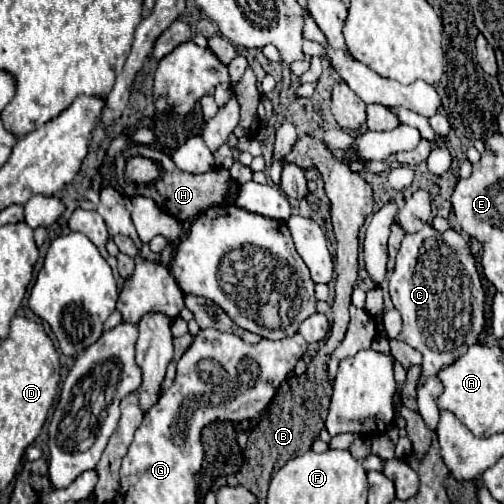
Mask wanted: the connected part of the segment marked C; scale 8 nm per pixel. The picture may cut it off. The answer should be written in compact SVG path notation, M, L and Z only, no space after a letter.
M431 224L415 234L405 234L395 270L389 278L389 294L393 306L403 316L399 338L423 354L421 374L425 382L417 390L417 404L427 428L437 430L439 410L435 398L443 392L437 372L465 354L471 344L477 344L485 324L485 292L465 238L451 228L447 232L437 232Z

